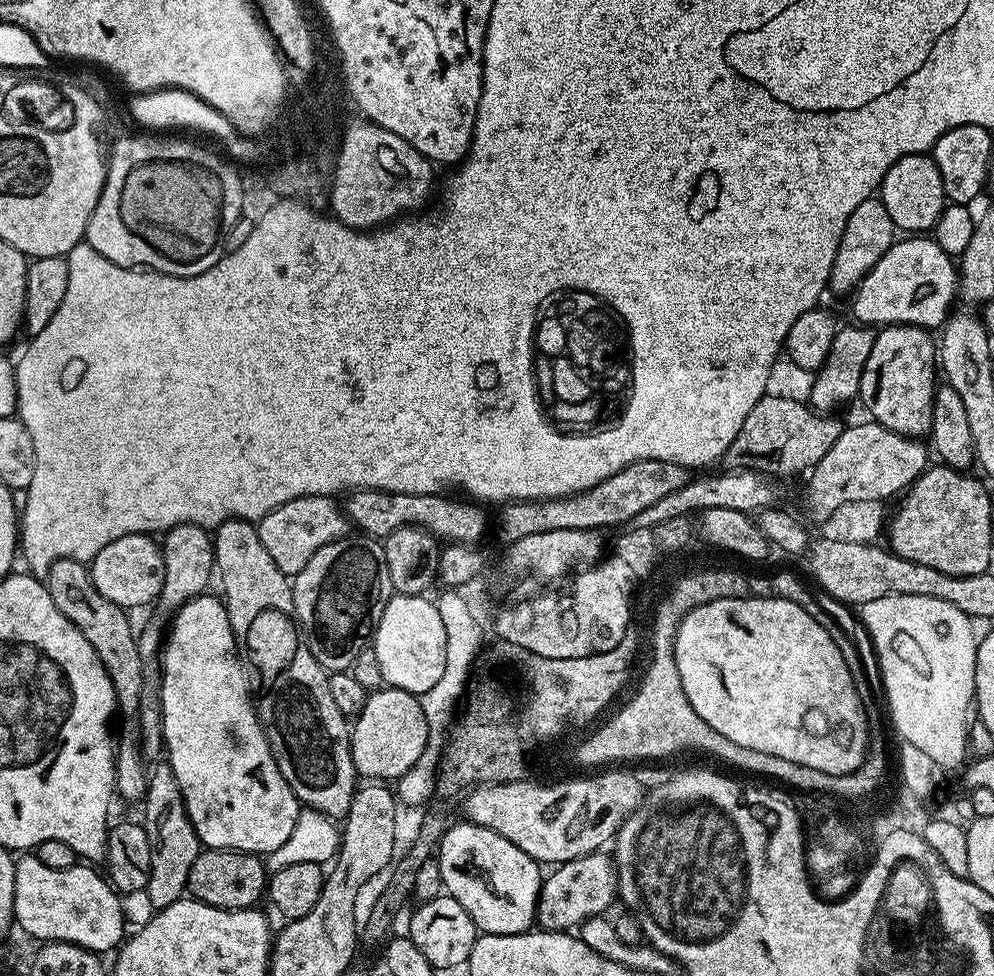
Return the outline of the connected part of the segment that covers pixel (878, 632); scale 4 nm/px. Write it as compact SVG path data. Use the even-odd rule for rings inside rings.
M921 596L878 598L874 602L859 605L858 612L873 646L876 647L876 656L880 659L884 692L888 695L888 708L892 711L892 724L900 731L899 739L918 746L945 770L956 767L959 769L965 763L964 755L968 756L970 752L970 709L976 694L978 632L972 629L973 617L962 614L962 610L958 610L958 606L950 606L950 602L942 602L942 598Z

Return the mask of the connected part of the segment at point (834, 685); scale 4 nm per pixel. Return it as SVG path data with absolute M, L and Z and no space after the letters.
M747 596L746 598L718 598L716 602L706 602L706 606L698 606L682 618L676 631L674 642L674 658L678 666L678 678L682 678L682 688L690 698L690 706L708 726L718 730L730 742L738 742L738 746L746 746L746 750L758 750L762 754L774 754L774 758L786 758L786 762L794 762L798 766L810 766L810 770L822 770L822 774L850 774L864 765L864 758L870 751L870 725L864 714L864 703L858 698L858 690L854 690L854 678L850 678L850 670L846 670L846 661L838 646L834 646L834 638L798 602L790 602L786 598L762 598Z

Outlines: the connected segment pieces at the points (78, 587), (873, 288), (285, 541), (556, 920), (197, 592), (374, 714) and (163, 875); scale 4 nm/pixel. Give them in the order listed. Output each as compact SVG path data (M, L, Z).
M62 558L50 566L46 577L48 593L54 598L54 606L86 634L86 642L94 646L110 682L114 686L116 707L121 713L139 713L140 699L144 697L146 681L144 681L145 661L140 658L140 648L136 645L137 633L132 632L132 624L128 621L129 613L119 608L114 602L102 598L92 581L89 565L83 560Z
M912 234L900 239L888 247L882 258L878 258L878 262L861 278L851 293L852 312L856 315L853 317L865 326L913 324L929 330L939 329L946 319L946 313L953 307L951 304L952 296L954 300L954 281L958 276L957 265L953 257L948 256L946 250L942 250L942 246L938 246L938 242L931 235Z
M299 496L278 506L278 510L270 510L270 514L258 521L258 538L262 538L262 546L266 546L270 558L274 558L274 566L278 566L284 576L294 578L304 569L306 562L322 550L322 546L349 535L349 518L336 502L331 496Z
M601 850L582 858L574 858L565 864L555 865L552 872L543 877L540 897L536 903L535 923L549 932L566 932L579 929L580 923L591 916L607 913L608 907L618 900L616 887L617 866L611 855Z
M179 524L163 533L162 551L166 574L160 595L154 601L154 609L158 615L171 618L183 604L209 591L208 583L214 580L216 572L216 546L209 529L193 524Z
M391 687L375 689L368 695L362 711L350 730L352 761L357 773L368 780L399 779L421 757L428 741L428 723L419 697Z
M167 762L157 763L151 769L142 807L142 823L146 830L146 838L150 838L150 874L146 897L148 896L149 902L153 904L153 909L159 910L170 906L185 895L190 878L190 866L194 866L194 858L198 858L202 845L186 814L182 790L172 773L171 765Z

